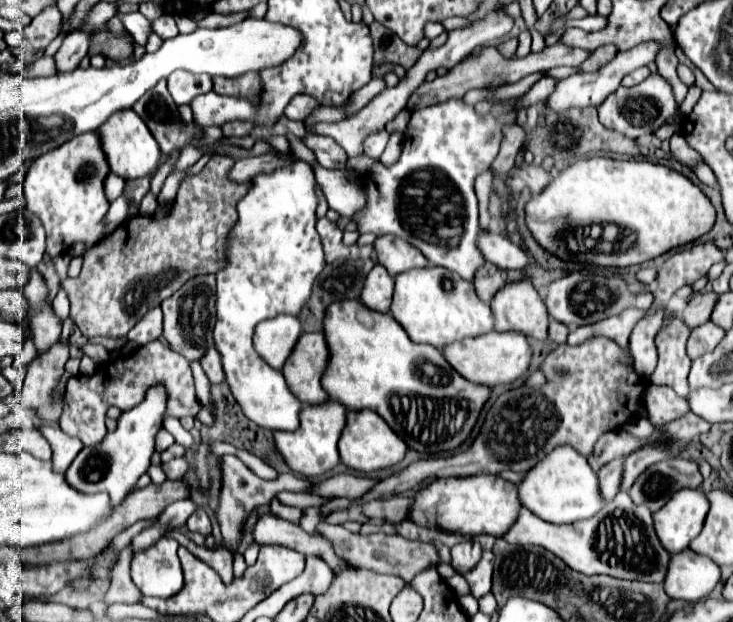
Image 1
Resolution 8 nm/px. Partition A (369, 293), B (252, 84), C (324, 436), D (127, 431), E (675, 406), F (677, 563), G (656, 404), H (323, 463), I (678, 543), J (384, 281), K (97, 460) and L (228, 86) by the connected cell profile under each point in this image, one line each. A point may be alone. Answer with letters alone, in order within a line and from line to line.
A J
B L
C H
D K
E G
F
I

